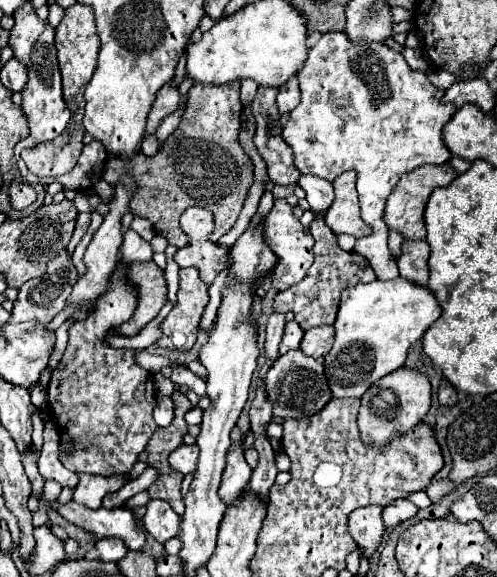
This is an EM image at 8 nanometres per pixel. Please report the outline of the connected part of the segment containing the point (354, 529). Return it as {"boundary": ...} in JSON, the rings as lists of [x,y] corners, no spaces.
{"boundary":[[[379,505],[359,507],[349,515],[349,533],[367,557],[371,557],[379,547],[383,531],[385,531],[385,525],[381,519]]]}

